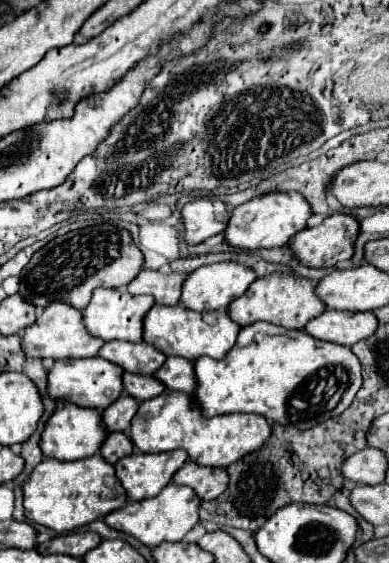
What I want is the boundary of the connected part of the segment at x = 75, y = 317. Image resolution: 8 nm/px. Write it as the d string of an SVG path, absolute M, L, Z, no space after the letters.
M53 302L49 304L33 322L33 326L27 326L21 338L21 350L29 358L53 358L53 360L63 360L63 358L89 358L97 356L99 348L103 342L99 338L89 336L89 332L83 326L81 312L75 310L69 304L63 302Z

